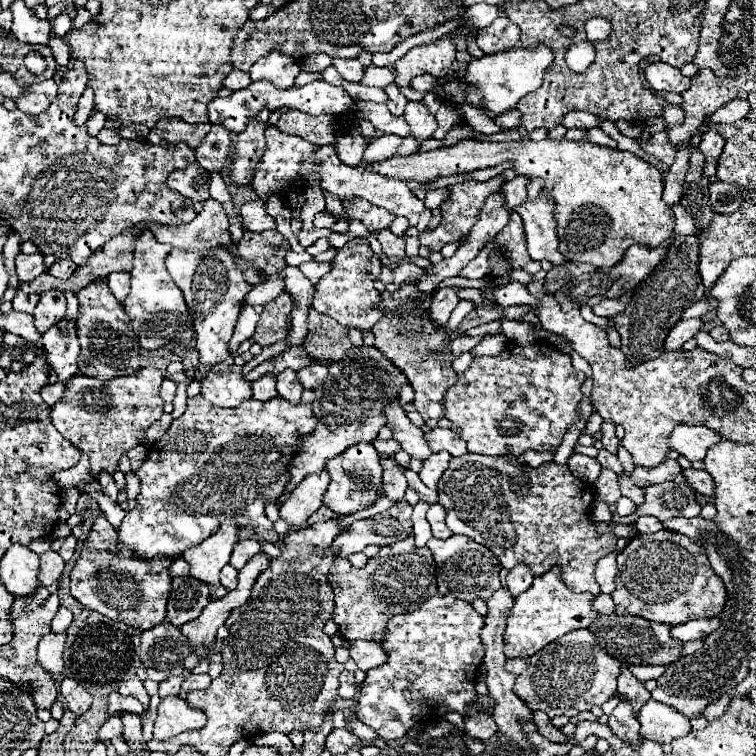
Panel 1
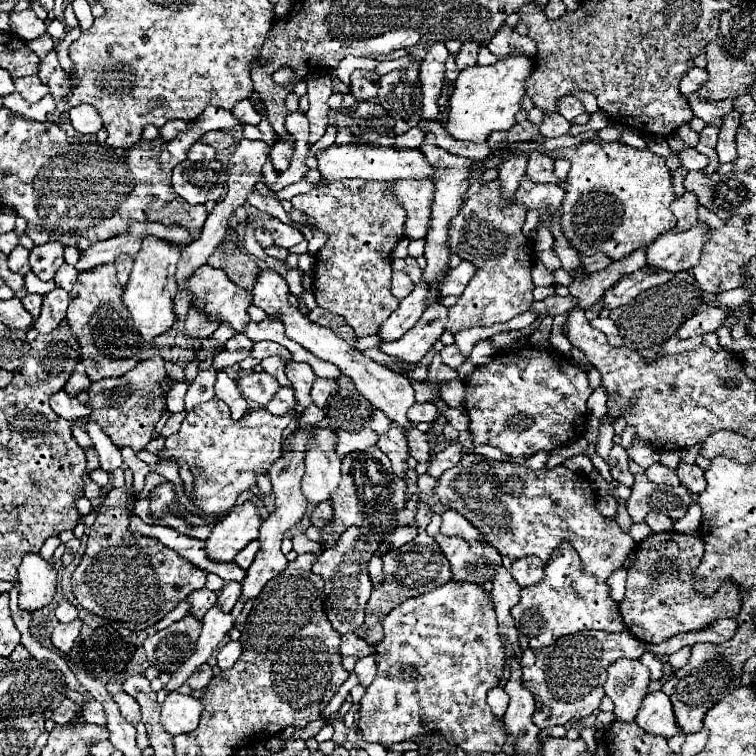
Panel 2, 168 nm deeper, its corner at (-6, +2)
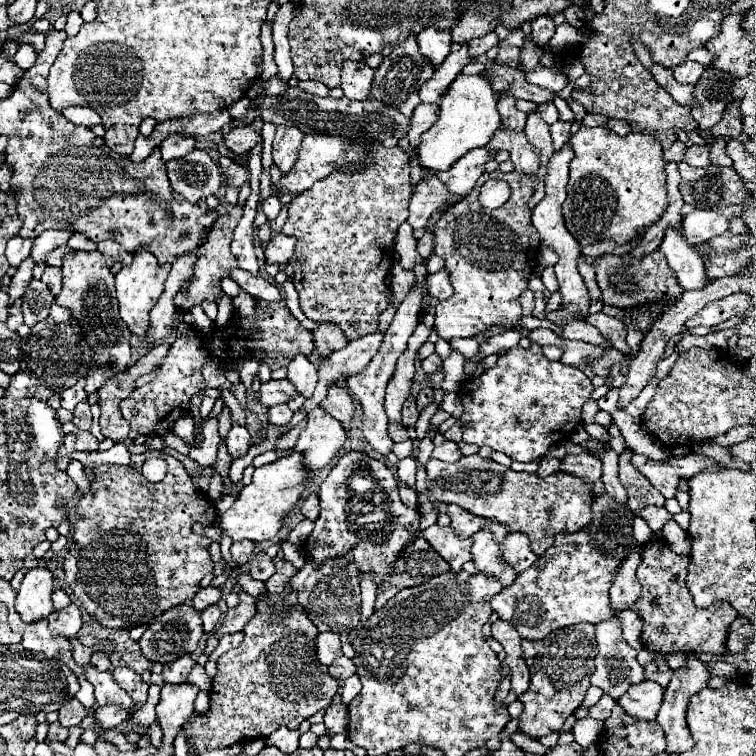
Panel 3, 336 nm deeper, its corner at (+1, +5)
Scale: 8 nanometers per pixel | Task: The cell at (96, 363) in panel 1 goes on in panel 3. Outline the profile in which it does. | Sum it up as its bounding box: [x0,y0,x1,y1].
[56,251,130,393]

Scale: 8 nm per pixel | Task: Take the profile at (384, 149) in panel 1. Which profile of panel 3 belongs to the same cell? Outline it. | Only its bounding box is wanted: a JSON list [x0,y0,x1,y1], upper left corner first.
[408,103,440,147]

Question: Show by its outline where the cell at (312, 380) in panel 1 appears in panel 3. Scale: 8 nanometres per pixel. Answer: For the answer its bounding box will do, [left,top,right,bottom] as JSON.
[320,387,354,431]

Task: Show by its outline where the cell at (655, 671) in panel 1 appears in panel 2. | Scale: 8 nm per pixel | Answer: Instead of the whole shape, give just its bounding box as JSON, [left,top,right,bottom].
[639,652,661,680]

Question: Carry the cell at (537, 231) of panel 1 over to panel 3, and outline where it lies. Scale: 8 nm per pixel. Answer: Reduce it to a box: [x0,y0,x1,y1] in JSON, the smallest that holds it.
[486,123,540,175]

